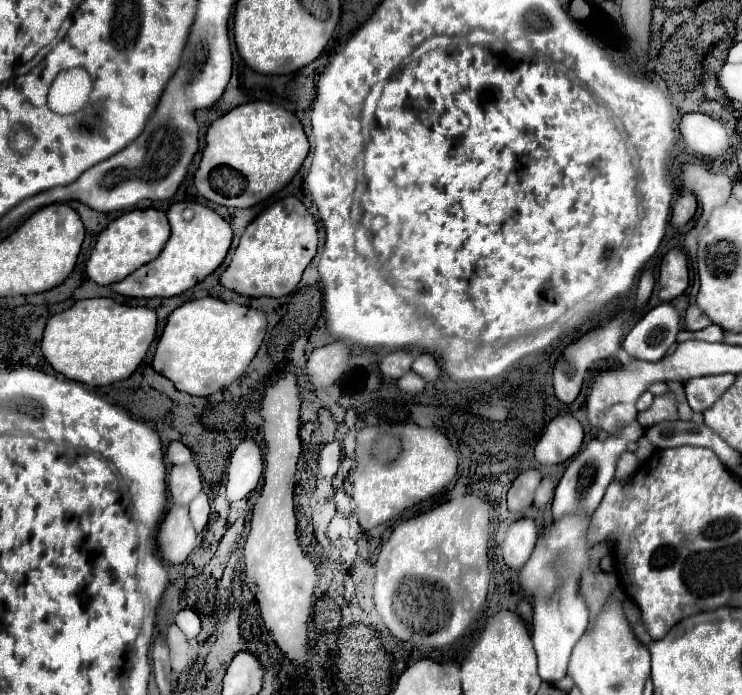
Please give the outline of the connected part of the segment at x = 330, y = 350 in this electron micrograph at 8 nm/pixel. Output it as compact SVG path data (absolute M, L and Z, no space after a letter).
M330 343L326 347L314 349L304 369L308 385L314 391L330 387L344 373L348 357L350 347L346 343Z

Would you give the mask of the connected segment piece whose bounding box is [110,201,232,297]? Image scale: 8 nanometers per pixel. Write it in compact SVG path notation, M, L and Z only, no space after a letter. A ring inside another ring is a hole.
M182 201L168 209L168 221L172 233L160 257L142 265L124 281L110 285L112 291L128 297L174 297L204 281L222 265L232 243L232 229L216 211L194 201Z

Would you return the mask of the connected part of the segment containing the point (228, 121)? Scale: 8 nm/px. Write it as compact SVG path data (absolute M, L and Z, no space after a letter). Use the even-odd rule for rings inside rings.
M268 101L242 103L208 127L206 149L202 151L200 167L194 173L194 185L198 191L202 191L202 197L206 197L208 193L204 191L212 193L212 189L208 187L206 179L204 183L200 183L200 169L214 169L220 165L228 165L244 175L246 189L240 191L240 195L232 195L232 197L222 195L226 203L218 203L218 205L252 207L278 193L282 187L286 187L292 181L292 177L298 173L306 155L308 155L308 137L294 113L286 111L282 105Z

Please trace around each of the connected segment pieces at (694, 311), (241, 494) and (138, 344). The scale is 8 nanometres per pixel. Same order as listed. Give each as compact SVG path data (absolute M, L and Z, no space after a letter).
M696 305L688 307L686 317L684 317L684 323L686 323L686 329L688 329L688 331L700 331L700 329L712 325L712 321L710 321Z
M244 439L230 455L230 465L226 469L226 497L236 497L236 501L244 499L250 491L256 489L262 477L262 469L262 449L254 439Z
M106 297L76 301L74 307L50 317L44 329L42 353L66 379L90 387L112 385L128 379L142 363L156 337L156 323L156 313L146 307L118 305Z

